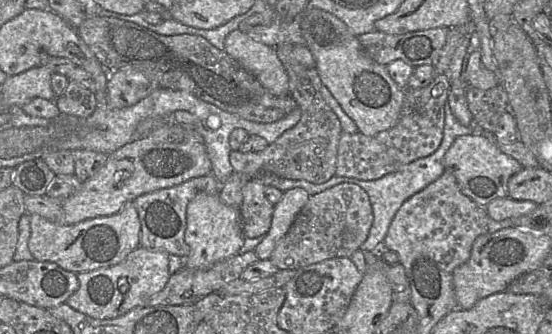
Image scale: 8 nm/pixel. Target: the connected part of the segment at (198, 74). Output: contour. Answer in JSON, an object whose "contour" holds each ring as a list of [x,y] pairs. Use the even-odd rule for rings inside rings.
{"contour":[[[99,16],[85,20],[76,28],[76,32],[108,73],[117,70],[152,70],[158,76],[160,88],[188,92],[243,119],[272,123],[285,117],[298,106],[290,94],[284,96],[271,94],[254,75],[230,57],[225,50],[216,48],[199,35],[160,35],[129,21]]]}

